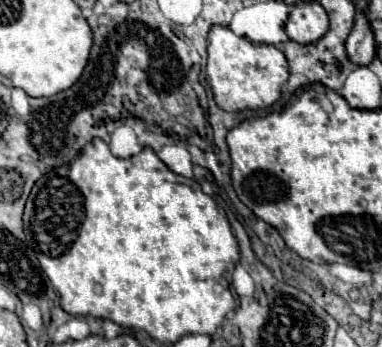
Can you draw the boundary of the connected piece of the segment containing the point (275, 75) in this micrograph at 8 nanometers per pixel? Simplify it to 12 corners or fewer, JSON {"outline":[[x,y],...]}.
{"outline":[[208,35],[206,79],[224,111],[268,109],[288,81],[274,45]]}

